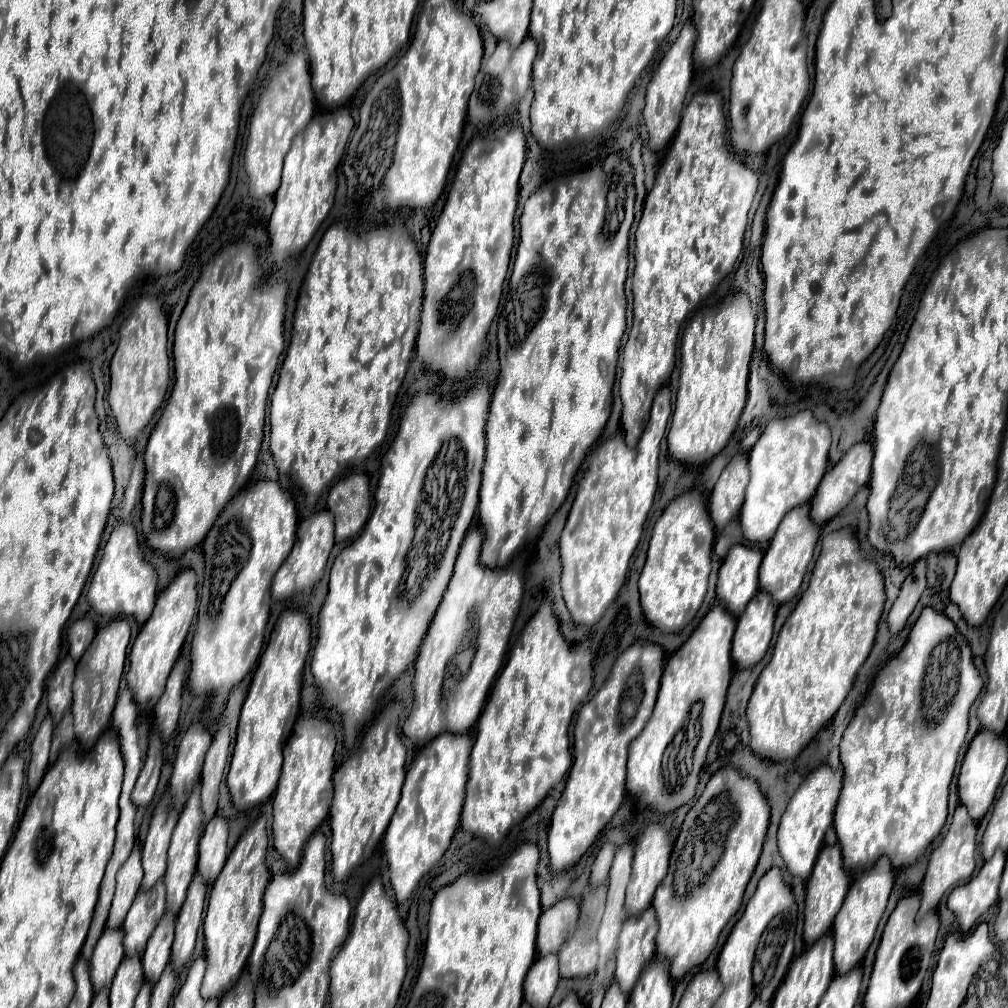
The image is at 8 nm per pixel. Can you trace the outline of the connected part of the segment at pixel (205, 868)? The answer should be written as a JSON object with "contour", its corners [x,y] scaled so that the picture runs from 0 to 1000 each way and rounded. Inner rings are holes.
{"contour":[[[217,806],[203,819],[201,831],[197,835],[197,857],[195,857],[195,863],[203,875],[211,875],[225,853],[225,825],[227,819]]]}

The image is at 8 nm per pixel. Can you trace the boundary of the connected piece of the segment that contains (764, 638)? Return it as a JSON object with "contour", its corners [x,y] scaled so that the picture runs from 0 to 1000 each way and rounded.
{"contour":[[[753,585],[731,615],[725,653],[733,663],[749,661],[761,647],[771,599],[763,587]]]}

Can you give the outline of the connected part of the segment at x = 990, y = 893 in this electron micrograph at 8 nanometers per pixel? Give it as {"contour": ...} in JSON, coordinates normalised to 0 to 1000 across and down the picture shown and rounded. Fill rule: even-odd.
{"contour":[[[989,841],[985,851],[975,857],[971,867],[963,875],[949,879],[941,887],[939,901],[949,909],[955,925],[963,923],[963,919],[971,913],[971,909],[989,895],[989,883],[995,861],[997,861],[997,845],[991,845]]]}

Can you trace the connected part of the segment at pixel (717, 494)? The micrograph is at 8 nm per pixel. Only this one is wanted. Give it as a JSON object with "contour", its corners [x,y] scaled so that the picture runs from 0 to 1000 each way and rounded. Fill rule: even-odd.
{"contour":[[[729,450],[719,462],[719,466],[715,468],[705,488],[703,506],[711,526],[715,526],[727,512],[733,510],[741,480],[743,480],[741,450]]]}

